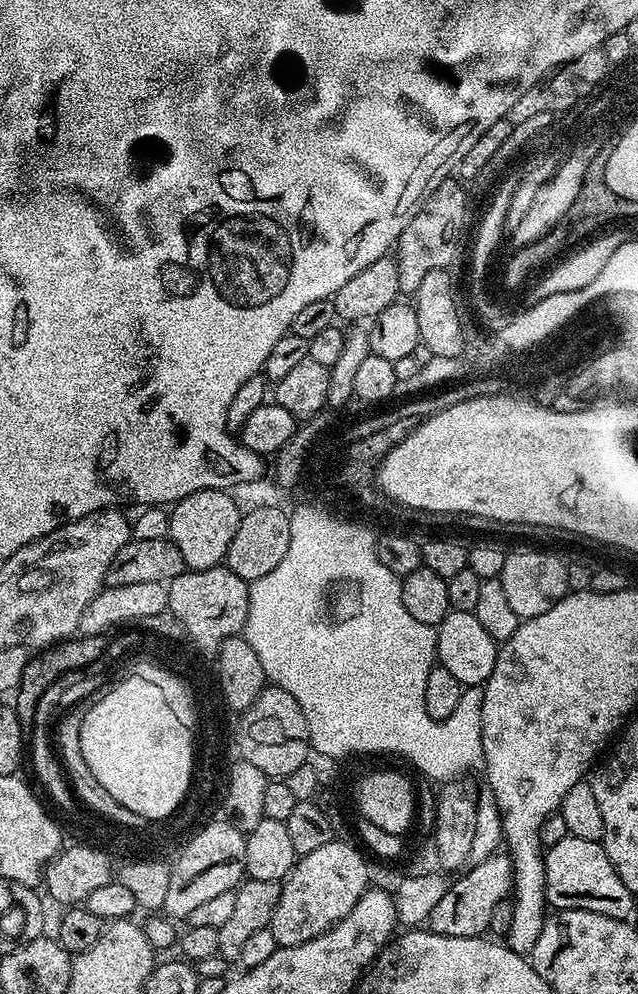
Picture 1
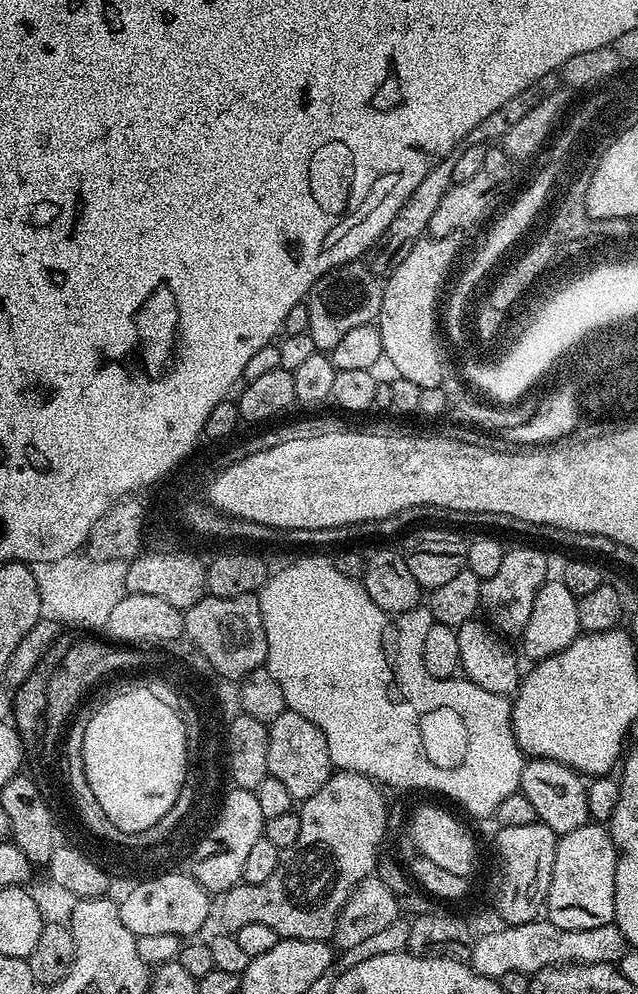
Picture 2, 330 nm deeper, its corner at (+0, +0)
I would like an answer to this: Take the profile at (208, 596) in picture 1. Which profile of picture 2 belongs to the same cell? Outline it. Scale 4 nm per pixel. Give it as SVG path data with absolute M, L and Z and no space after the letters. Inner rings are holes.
M206 594L184 612L184 620L188 624L184 636L210 660L219 676L236 676L244 669L254 668L261 656L268 656L259 595L238 594L238 598L218 598Z

